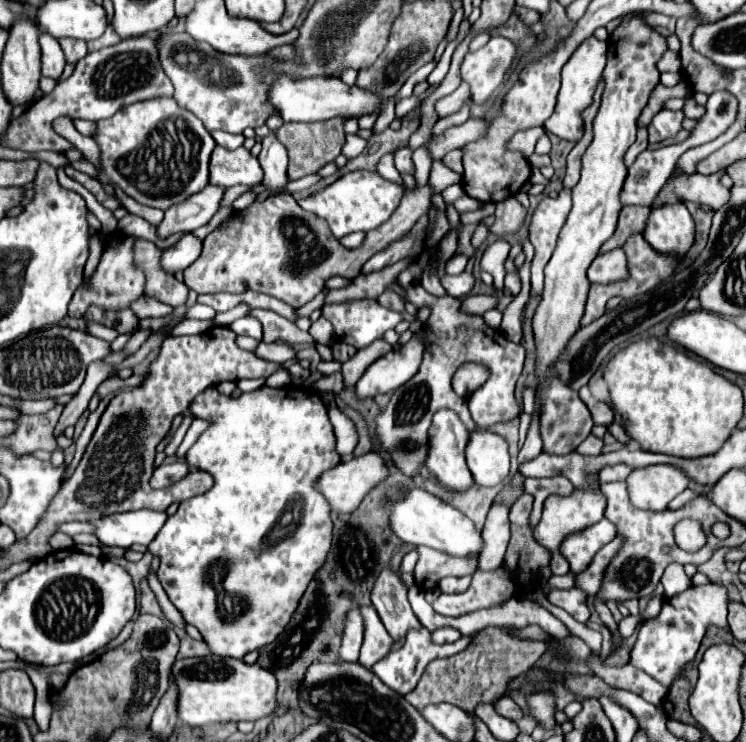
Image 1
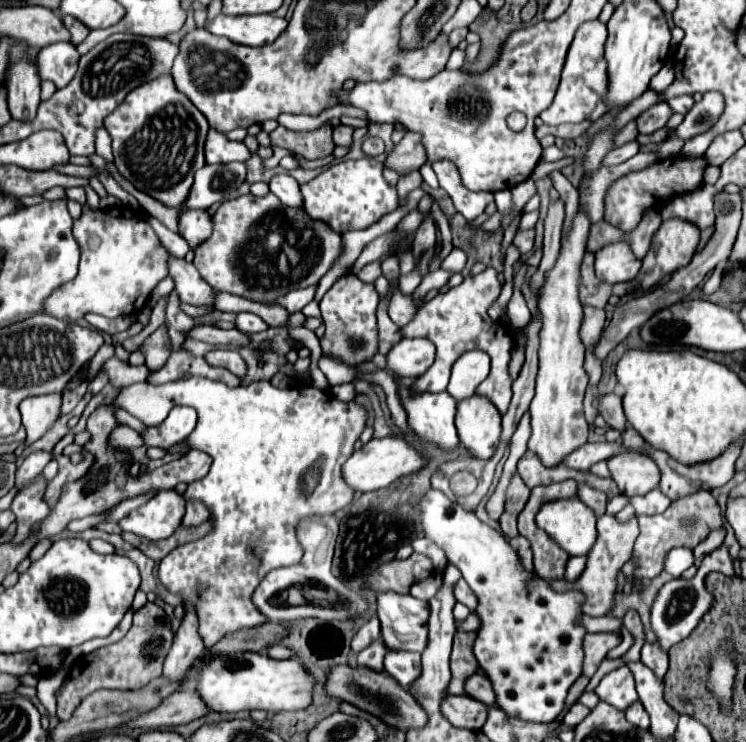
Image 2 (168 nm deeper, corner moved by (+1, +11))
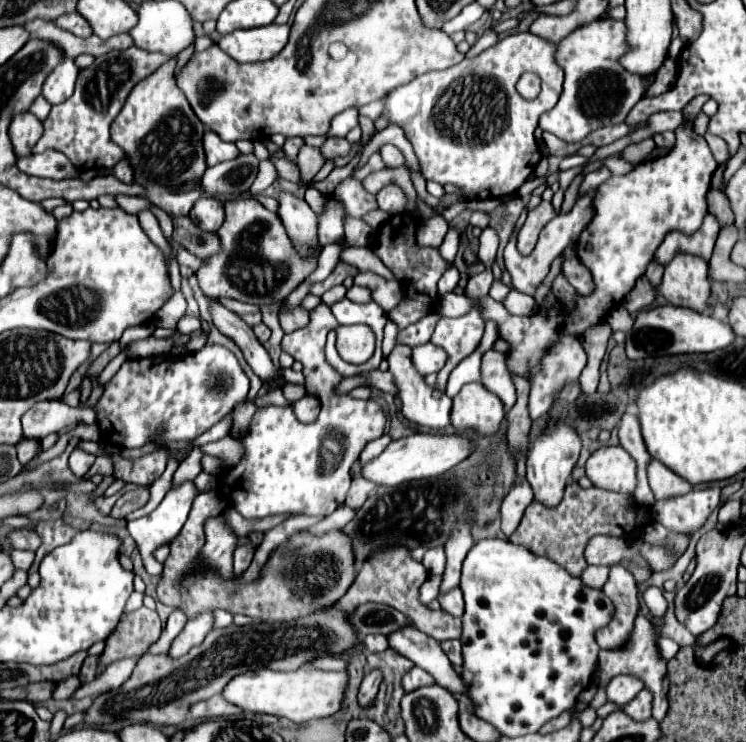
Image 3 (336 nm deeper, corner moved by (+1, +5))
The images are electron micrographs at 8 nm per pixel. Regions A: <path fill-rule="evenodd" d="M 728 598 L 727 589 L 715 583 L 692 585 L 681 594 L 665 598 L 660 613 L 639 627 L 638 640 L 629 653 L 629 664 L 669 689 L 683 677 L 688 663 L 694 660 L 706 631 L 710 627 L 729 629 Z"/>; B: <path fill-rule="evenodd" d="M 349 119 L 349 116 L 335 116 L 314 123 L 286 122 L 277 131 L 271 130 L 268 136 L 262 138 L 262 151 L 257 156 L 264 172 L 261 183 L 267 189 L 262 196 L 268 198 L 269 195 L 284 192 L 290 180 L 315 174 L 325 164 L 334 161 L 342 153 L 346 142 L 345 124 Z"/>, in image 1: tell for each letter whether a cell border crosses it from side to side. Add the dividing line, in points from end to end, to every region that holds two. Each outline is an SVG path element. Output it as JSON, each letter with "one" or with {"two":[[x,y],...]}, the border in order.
{"A":"one","B":{"two":[[277,131],[276,137],[287,153],[286,176],[288,181]]}}

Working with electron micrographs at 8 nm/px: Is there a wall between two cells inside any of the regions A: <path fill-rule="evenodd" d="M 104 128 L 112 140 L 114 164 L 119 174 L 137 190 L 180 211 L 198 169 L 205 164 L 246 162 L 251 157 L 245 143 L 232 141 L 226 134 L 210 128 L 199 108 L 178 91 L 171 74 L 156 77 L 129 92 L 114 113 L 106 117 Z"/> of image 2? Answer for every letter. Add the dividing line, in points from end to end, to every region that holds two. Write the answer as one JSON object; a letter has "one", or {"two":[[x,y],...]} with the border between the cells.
{"A":{"two":[[210,128],[203,145],[206,163]]}}

